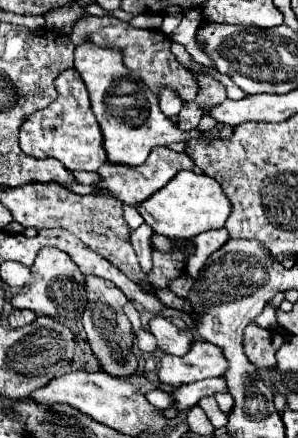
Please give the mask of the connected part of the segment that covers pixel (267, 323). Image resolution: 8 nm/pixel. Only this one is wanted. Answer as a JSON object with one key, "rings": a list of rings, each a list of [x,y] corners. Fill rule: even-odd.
{"rings":[[[267,305],[265,309],[263,309],[263,313],[253,321],[255,325],[259,325],[259,327],[263,327],[263,329],[273,329],[273,327],[277,327],[277,319],[275,319],[275,307],[271,307],[271,305]]]}

